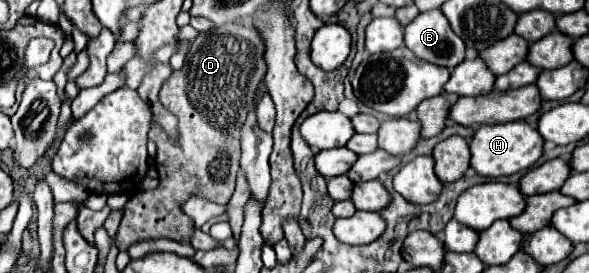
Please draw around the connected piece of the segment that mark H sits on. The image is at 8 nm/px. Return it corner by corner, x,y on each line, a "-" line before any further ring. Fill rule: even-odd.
523,120
507,124
483,124
475,130
469,148
471,148
471,166
475,168
475,172
485,178
497,178
531,168
543,152
543,138
535,128
531,128

